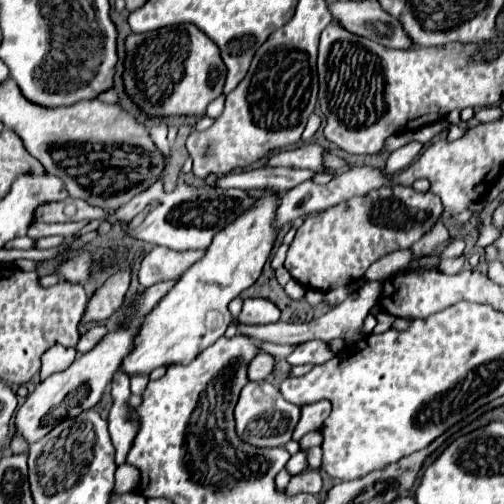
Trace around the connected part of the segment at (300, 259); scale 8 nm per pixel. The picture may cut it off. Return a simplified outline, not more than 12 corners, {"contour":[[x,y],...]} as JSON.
{"contour":[[383,186],[305,218],[285,268],[327,292],[411,248],[433,192]]}

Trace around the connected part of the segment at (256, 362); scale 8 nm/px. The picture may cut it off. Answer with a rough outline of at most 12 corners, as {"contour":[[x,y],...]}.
{"contour":[[257,354],[247,368],[249,380],[265,380],[273,370],[271,354]]}

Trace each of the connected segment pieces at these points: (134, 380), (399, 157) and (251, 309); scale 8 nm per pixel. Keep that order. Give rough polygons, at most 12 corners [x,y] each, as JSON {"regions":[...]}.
{"regions":[[[144,375],[130,377],[133,394],[142,395],[149,377]],[[411,142],[391,152],[385,172],[403,170],[421,152],[423,144]],[[247,298],[241,324],[271,324],[279,308],[265,298]]]}

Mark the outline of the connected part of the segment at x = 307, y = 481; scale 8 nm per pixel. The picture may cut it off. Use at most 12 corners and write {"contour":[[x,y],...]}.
{"contour":[[321,452],[313,456],[311,468],[291,478],[287,492],[317,496],[323,486]]}

